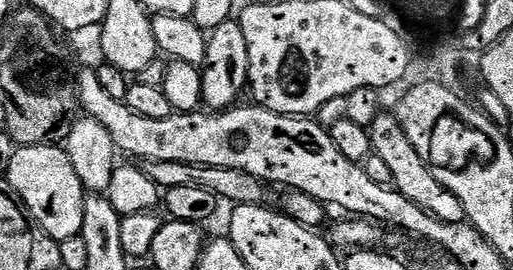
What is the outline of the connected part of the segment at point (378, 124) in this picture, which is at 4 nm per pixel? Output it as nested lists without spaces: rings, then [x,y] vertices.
[[[381,112],[368,130],[373,144],[373,153],[379,159],[387,162],[387,168],[391,170],[393,176],[393,185],[400,193],[407,195],[407,199],[411,199],[411,203],[419,203],[419,207],[423,207],[423,211],[443,219],[445,223],[465,221],[463,203],[459,203],[459,199],[455,199],[455,195],[451,195],[451,191],[447,191],[447,187],[443,187],[443,183],[439,183],[439,179],[435,179],[433,170],[419,155],[419,151],[415,151],[411,139],[407,139],[403,127],[392,112]]]

